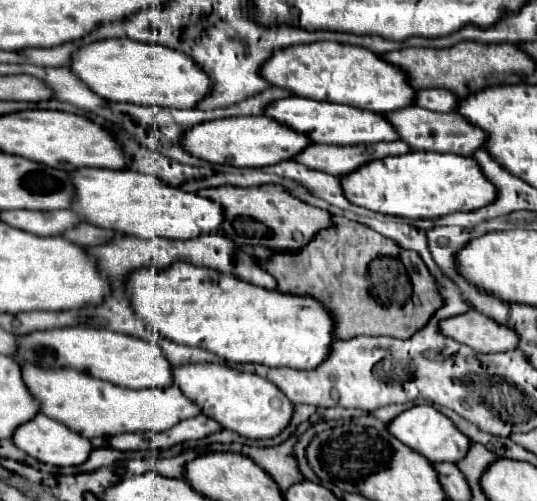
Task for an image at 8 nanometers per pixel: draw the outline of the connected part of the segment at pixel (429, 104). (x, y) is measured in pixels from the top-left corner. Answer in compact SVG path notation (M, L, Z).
M422 89L416 91L414 105L430 111L456 111L458 97L446 89Z

